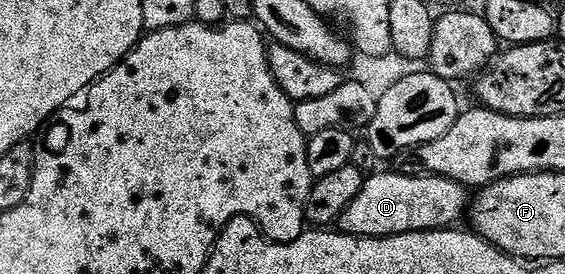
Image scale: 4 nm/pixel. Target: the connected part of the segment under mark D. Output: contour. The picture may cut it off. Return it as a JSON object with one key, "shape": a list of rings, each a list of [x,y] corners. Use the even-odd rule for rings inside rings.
{"shape":[[[380,173],[377,177],[369,176],[364,182],[362,191],[350,203],[350,207],[341,215],[338,222],[339,232],[347,233],[349,237],[393,237],[394,235],[406,235],[407,233],[429,233],[432,229],[446,229],[457,224],[456,220],[465,216],[470,205],[470,193],[465,186],[457,184],[456,181],[447,181],[444,177],[434,177],[431,175],[408,175],[412,177],[402,177],[398,173]]]}

